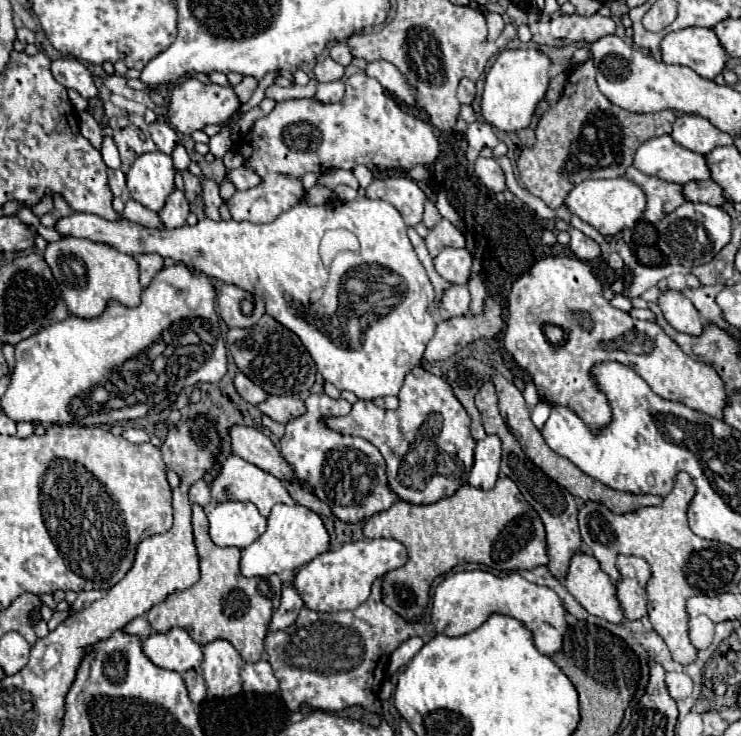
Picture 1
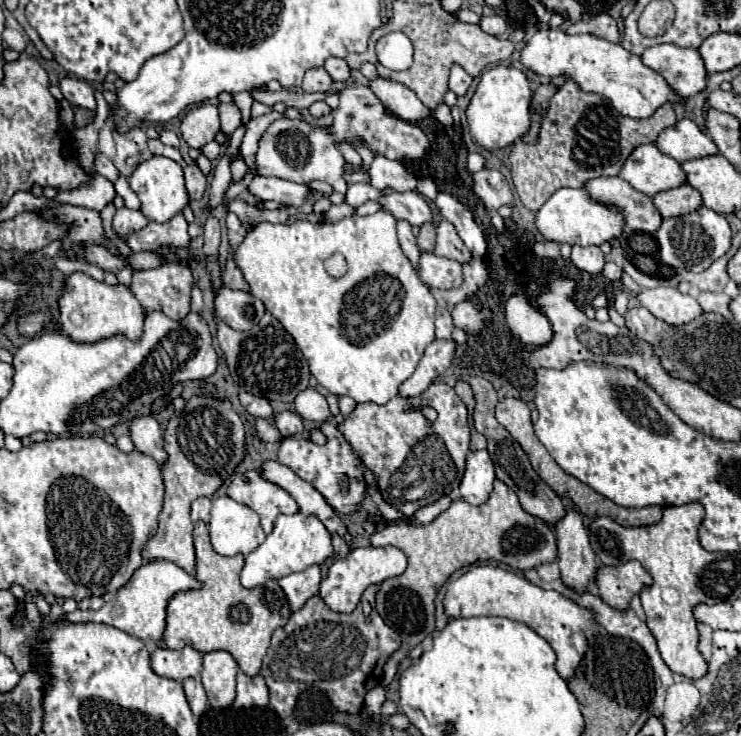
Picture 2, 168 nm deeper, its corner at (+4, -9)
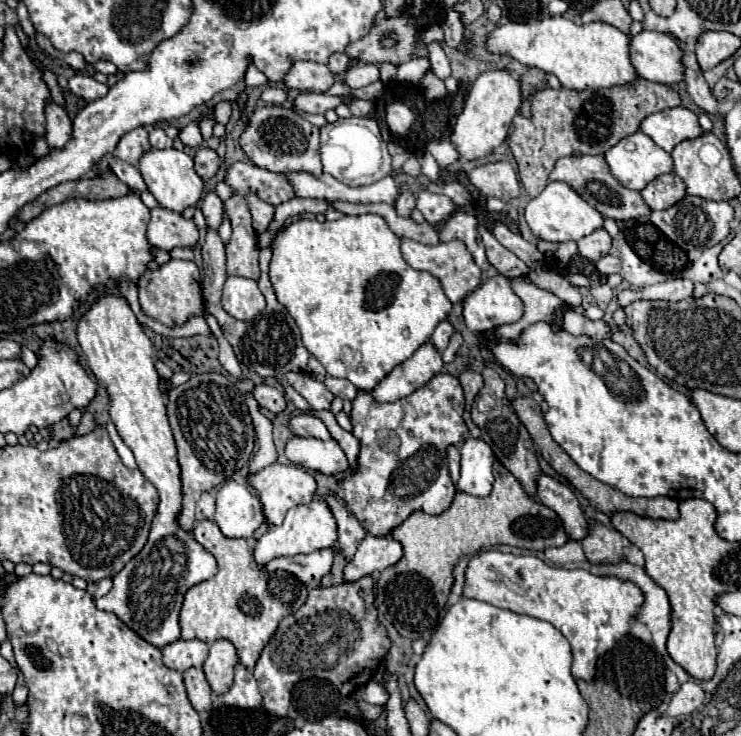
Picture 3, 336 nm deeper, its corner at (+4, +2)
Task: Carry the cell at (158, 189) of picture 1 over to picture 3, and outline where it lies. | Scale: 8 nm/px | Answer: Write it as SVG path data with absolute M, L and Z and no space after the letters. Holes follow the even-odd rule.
M149 150L141 156L139 164L137 164L145 184L147 184L147 190L157 198L157 202L171 210L171 212L183 212L187 206L197 206L201 196L203 196L203 180L195 174L193 170L193 158L187 156L185 152L181 150Z

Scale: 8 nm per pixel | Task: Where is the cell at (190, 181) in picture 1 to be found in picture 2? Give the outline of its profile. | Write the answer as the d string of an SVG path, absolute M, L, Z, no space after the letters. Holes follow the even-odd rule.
M193 163L187 165L185 169L185 185L187 185L187 193L191 199L201 199L205 189L207 189L207 177L203 175L203 171Z

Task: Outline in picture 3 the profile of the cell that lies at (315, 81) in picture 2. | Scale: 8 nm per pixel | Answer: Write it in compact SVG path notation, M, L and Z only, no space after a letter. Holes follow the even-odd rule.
M297 62L285 76L285 84L293 90L325 92L333 84L333 74L325 64Z

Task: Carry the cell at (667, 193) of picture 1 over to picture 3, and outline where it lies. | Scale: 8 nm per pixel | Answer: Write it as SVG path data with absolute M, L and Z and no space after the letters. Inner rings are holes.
M567 156L565 160L559 160L557 166L553 168L549 182L561 180L571 184L571 188L593 208L597 208L605 218L613 220L647 220L651 214L651 208L645 204L639 192L625 188L609 170L607 162L603 156Z

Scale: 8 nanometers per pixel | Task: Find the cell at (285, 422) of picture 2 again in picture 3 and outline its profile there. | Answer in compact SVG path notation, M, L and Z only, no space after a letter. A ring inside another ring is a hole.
M297 412L297 414L289 414L289 428L293 434L297 436L305 436L305 438L319 438L319 440L329 440L331 434L327 430L327 426L313 414L307 412Z

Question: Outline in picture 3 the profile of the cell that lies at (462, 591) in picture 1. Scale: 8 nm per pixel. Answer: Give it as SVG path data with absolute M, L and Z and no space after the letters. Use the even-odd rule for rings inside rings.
M483 550L469 560L463 596L551 622L569 640L573 654L571 672L581 680L593 680L595 660L629 632L629 620L635 618L643 602L643 594L631 582L599 578L585 570L555 568L537 556L503 554L499 550Z

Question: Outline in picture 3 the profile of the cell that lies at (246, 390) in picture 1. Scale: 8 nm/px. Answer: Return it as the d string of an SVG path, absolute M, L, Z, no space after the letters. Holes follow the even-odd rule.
M267 384L255 386L255 388L253 388L253 398L259 402L261 408L267 408L267 410L273 412L273 414L279 414L279 412L283 412L283 410L287 408L283 394L281 394L277 388L267 386Z

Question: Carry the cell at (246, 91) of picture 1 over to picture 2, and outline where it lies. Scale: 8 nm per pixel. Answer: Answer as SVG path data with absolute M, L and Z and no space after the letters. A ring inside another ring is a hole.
M219 103L219 119L221 131L225 135L231 135L241 125L241 111L235 103Z

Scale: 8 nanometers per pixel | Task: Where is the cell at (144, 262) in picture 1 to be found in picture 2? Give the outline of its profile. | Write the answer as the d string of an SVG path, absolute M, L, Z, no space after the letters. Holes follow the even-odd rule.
M165 263L157 269L149 269L149 271L135 271L133 273L133 283L131 283L131 291L137 297L137 301L143 305L145 313L161 311L173 321L185 319L185 315L191 311L189 309L191 289L193 289L191 269L183 267L183 265L177 265L177 263Z

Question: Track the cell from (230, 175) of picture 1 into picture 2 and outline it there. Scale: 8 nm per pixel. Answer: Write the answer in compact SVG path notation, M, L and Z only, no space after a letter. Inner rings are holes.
M263 175L253 177L249 191L261 201L271 199L271 201L277 201L277 203L293 205L293 207L301 207L307 201L307 197L311 193L315 193L307 185L285 181L285 179L279 179L279 177L263 177Z

